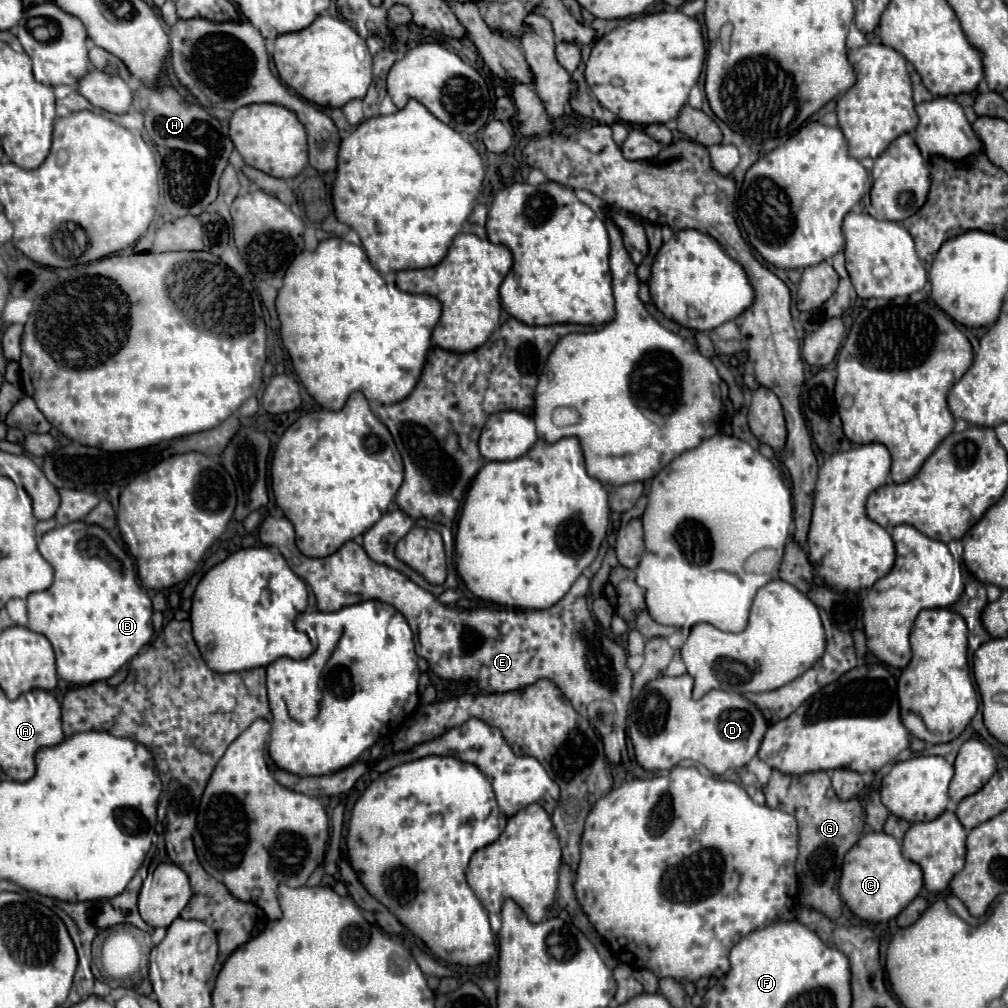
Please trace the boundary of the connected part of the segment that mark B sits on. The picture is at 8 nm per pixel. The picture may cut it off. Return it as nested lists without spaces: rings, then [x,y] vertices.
[[[84,521],[68,523],[44,533],[38,551],[52,565],[54,583],[46,591],[28,595],[28,629],[42,633],[52,643],[60,679],[74,685],[110,679],[144,645],[148,645],[154,635],[152,601],[136,581],[134,559],[108,535],[108,531]]]

